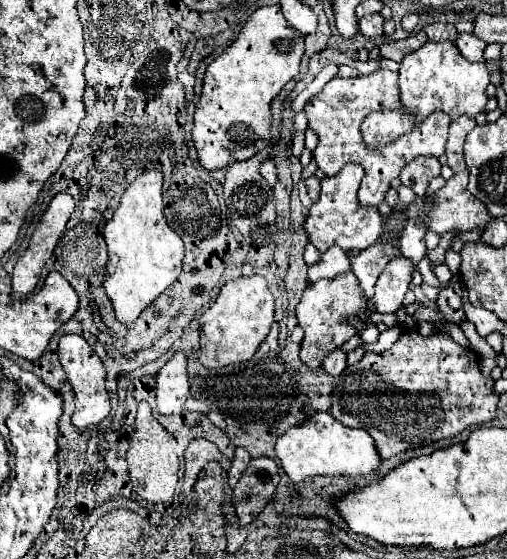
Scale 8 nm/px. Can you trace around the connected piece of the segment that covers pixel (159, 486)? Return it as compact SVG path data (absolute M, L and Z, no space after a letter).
M139 402L137 418L133 424L135 432L131 438L131 446L127 450L129 462L129 478L135 492L149 500L149 502L167 502L171 500L175 486L177 486L177 472L179 472L179 458L175 454L175 438L155 420L151 406L147 402Z

